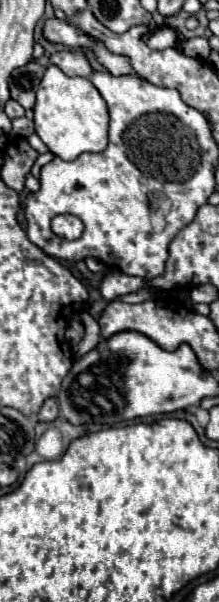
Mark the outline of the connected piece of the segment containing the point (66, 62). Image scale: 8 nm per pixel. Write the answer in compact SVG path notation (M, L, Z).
M61 51L61 53L53 53L49 57L49 63L51 65L57 65L65 75L69 77L89 77L93 71L91 71L91 65L87 63L87 59L75 51Z

